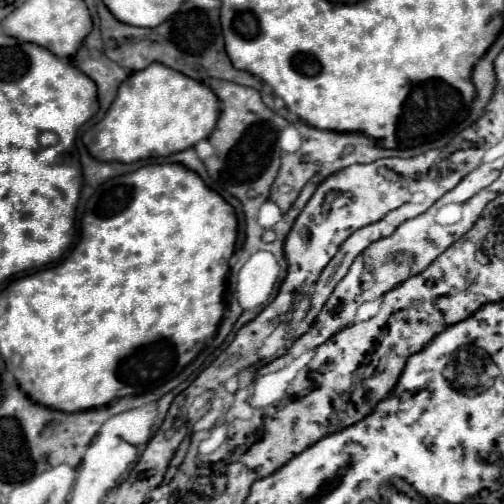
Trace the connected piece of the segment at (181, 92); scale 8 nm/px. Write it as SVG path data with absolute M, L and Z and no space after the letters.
M152 63L142 71L134 71L118 89L118 97L110 105L108 113L100 123L96 123L84 135L84 145L88 151L100 161L120 161L120 163L134 163L140 159L150 157L166 157L176 151L188 149L202 139L208 139L216 119L218 119L218 97L212 93L210 87L204 83L186 77L180 71L174 71L162 63Z

